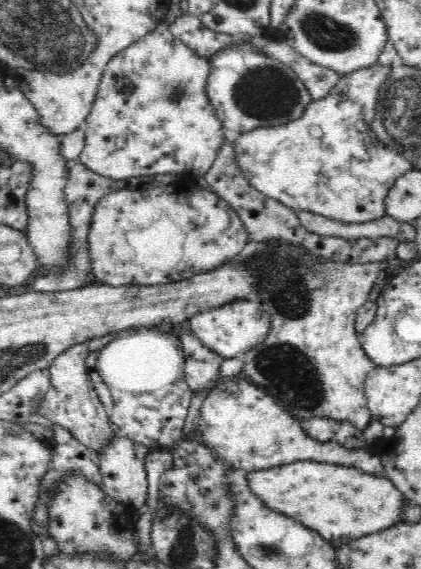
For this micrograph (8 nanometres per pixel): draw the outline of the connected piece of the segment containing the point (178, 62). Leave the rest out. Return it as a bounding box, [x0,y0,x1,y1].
[78,23,225,180]

